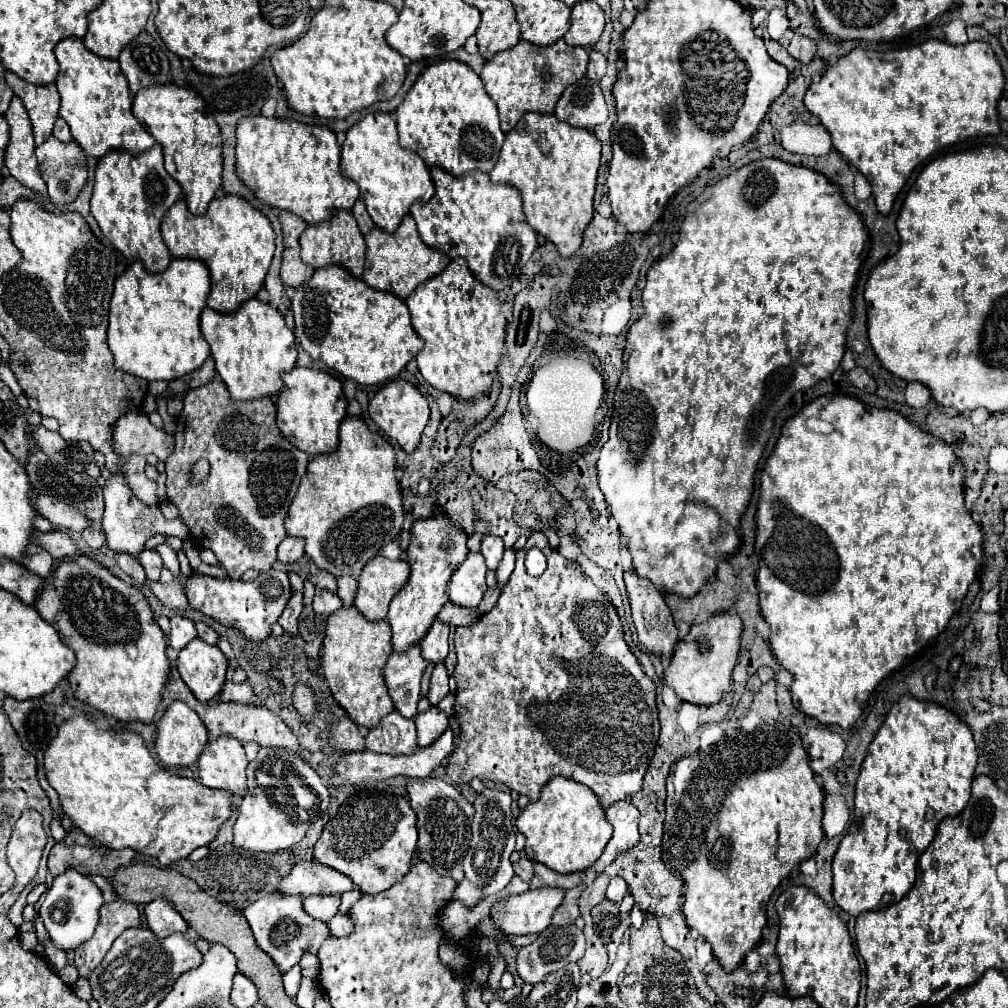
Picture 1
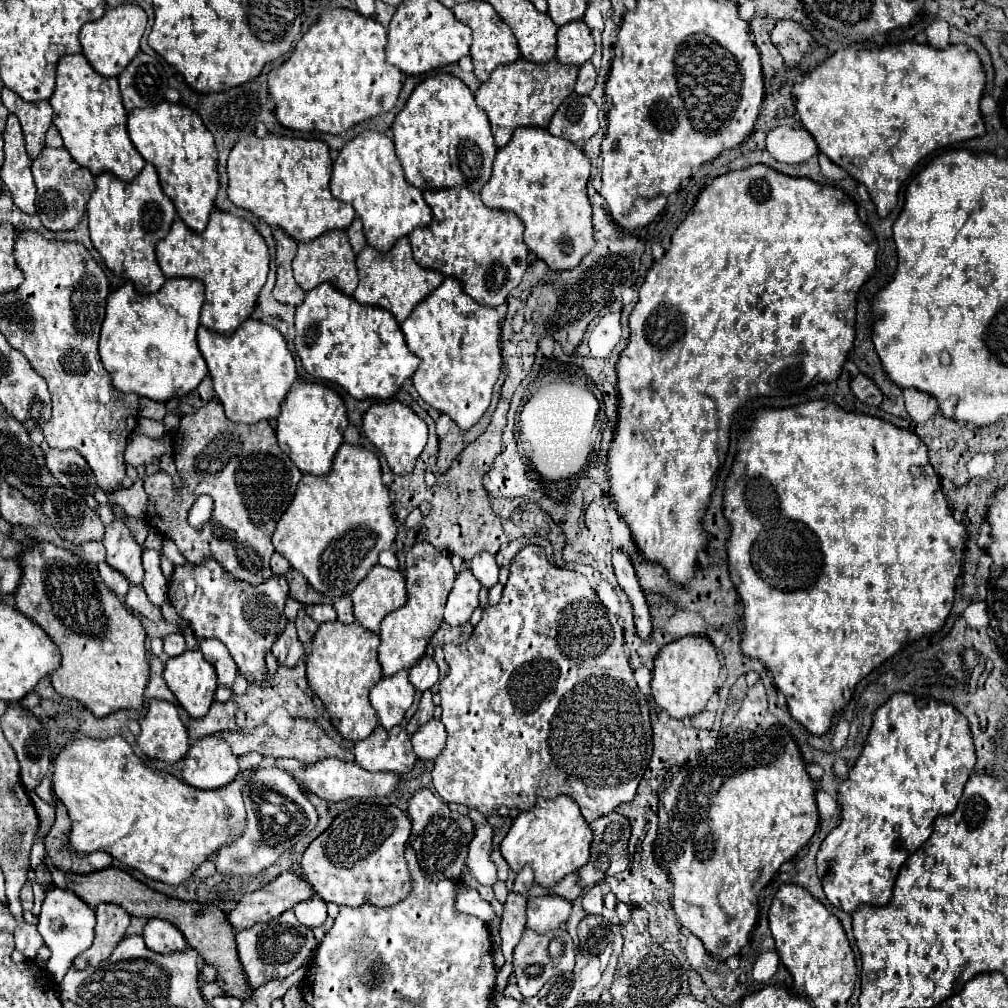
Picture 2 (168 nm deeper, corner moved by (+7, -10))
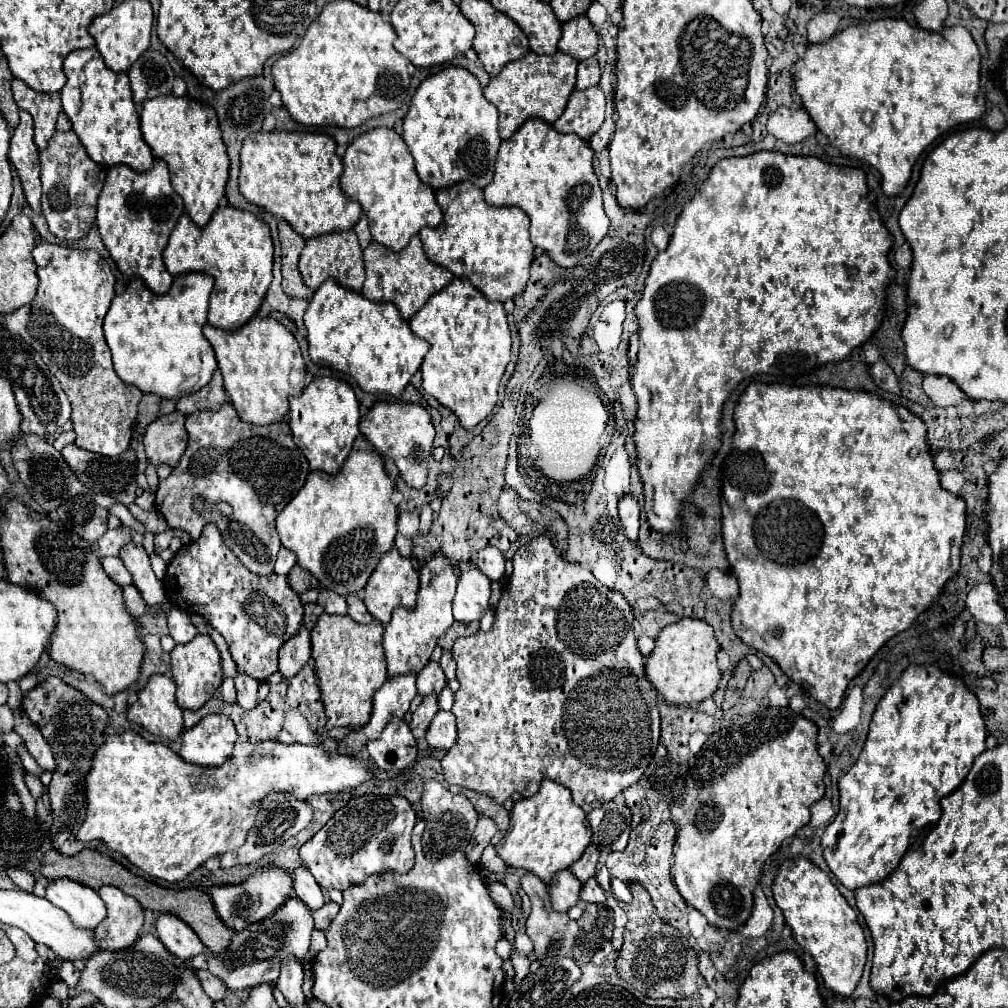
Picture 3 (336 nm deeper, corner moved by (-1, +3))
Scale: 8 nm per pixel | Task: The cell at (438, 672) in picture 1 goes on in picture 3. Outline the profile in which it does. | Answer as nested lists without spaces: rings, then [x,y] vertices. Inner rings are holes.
[[[436,695],[426,697],[422,701],[422,705],[416,709],[416,713],[412,715],[412,721],[410,721],[410,731],[416,737],[416,741],[424,739],[424,735],[428,731],[428,725],[432,721],[432,717],[436,715],[436,711],[438,711],[438,699],[436,699]]]

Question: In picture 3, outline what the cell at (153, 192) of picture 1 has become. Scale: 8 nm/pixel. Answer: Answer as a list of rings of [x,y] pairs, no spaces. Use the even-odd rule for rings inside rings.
[[[156,159],[154,167],[144,173],[138,173],[128,165],[114,165],[108,169],[106,185],[98,197],[96,225],[116,267],[126,277],[140,277],[152,293],[164,295],[172,285],[172,275],[162,263],[162,251],[182,213],[184,203],[170,185],[168,165],[164,165],[162,159]]]

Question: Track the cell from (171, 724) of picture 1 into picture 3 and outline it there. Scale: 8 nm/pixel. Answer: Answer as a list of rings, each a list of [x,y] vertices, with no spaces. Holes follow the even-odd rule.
[[[166,675],[150,677],[144,689],[138,691],[138,701],[128,707],[128,721],[142,725],[152,735],[178,739],[184,731],[182,709],[174,697],[176,685]]]

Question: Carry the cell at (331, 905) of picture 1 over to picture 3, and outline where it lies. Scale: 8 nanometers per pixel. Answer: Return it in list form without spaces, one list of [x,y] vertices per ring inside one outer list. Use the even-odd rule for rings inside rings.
[[[296,867],[292,871],[292,887],[294,887],[294,893],[298,895],[298,899],[304,901],[310,911],[316,911],[324,905],[322,891],[306,867]]]

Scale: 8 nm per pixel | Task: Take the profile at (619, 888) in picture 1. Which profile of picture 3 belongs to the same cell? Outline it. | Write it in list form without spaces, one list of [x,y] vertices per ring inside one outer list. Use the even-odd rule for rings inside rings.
[[[588,879],[580,891],[580,899],[586,901],[586,903],[604,903],[606,901],[606,895],[604,891],[600,889],[600,885],[594,881],[594,879]]]

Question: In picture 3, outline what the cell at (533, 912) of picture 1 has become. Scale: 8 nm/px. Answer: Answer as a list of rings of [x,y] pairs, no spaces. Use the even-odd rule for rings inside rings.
[[[562,869],[560,873],[556,873],[554,883],[550,885],[552,907],[558,911],[568,911],[572,905],[578,903],[580,889],[582,883],[574,877],[574,873],[570,869]]]

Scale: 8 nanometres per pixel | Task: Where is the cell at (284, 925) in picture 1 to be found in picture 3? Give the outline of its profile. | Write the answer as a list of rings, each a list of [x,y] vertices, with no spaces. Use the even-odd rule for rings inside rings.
[[[292,897],[272,917],[260,923],[252,923],[246,929],[234,933],[226,951],[216,955],[206,951],[208,971],[214,977],[222,979],[230,991],[244,991],[246,987],[276,981],[282,961],[286,961],[290,955],[294,955],[298,961],[304,959],[310,947],[312,929],[314,921],[310,909],[298,897]]]

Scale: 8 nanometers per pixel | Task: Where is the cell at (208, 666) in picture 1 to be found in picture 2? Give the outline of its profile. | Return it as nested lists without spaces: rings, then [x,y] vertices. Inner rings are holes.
[[[186,650],[184,654],[170,658],[164,668],[164,680],[192,718],[202,718],[214,702],[218,688],[216,672],[198,650]]]

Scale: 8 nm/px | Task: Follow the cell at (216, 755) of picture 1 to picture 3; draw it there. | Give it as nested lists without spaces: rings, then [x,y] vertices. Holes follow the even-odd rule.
[[[208,715],[180,737],[180,757],[196,765],[222,765],[236,743],[236,729],[230,717]]]

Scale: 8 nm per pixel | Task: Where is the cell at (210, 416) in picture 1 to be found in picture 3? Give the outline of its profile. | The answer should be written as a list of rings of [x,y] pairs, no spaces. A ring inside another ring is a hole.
[[[224,403],[218,411],[200,411],[200,413],[188,415],[186,431],[188,431],[188,449],[180,459],[178,467],[170,473],[170,477],[160,481],[160,487],[156,491],[156,509],[164,515],[170,527],[180,527],[188,531],[192,539],[200,537],[206,523],[214,523],[220,529],[224,543],[244,563],[248,571],[256,575],[270,575],[274,571],[276,553],[280,549],[280,537],[274,521],[278,513],[302,489],[306,475],[310,473],[304,453],[292,441],[290,425],[282,421],[268,427],[256,427],[240,421],[236,415],[236,409],[230,403]],[[196,495],[202,495],[208,501],[208,505],[228,503],[232,507],[232,513],[224,515],[216,507],[210,507],[206,513],[196,513],[192,509],[192,499]]]

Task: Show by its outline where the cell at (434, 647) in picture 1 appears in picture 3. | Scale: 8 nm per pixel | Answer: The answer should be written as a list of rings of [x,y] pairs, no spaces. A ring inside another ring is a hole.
[[[430,661],[416,677],[416,687],[418,687],[418,693],[422,697],[428,697],[432,693],[440,695],[444,685],[446,685],[446,677],[444,677],[440,665],[434,663],[434,661]]]

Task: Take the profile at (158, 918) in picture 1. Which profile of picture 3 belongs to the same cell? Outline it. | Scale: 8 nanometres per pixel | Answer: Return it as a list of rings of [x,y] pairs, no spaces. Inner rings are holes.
[[[162,913],[156,921],[156,931],[158,931],[158,939],[164,943],[164,947],[172,955],[176,955],[184,961],[204,953],[204,949],[206,949],[202,945],[202,941],[196,937],[196,933],[176,915]]]

